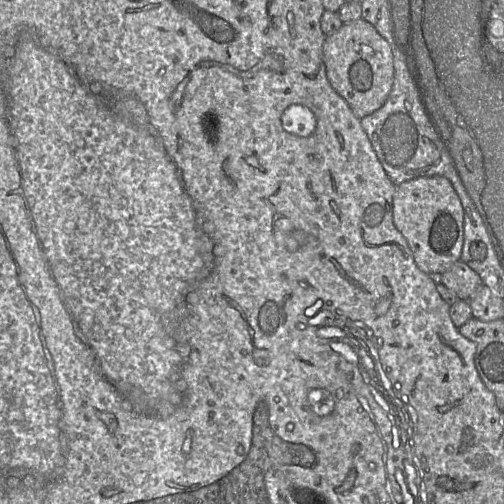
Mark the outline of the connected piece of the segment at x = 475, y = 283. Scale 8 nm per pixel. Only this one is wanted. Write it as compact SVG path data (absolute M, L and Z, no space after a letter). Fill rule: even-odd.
M461 260L438 276L437 281L453 291L458 299L468 301L483 285L479 275Z

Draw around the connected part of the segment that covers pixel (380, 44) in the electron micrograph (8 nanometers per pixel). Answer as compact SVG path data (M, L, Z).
M359 19L343 24L338 31L326 36L323 44L323 60L330 85L347 102L358 119L372 114L383 106L394 81L393 54L389 43L372 24Z

